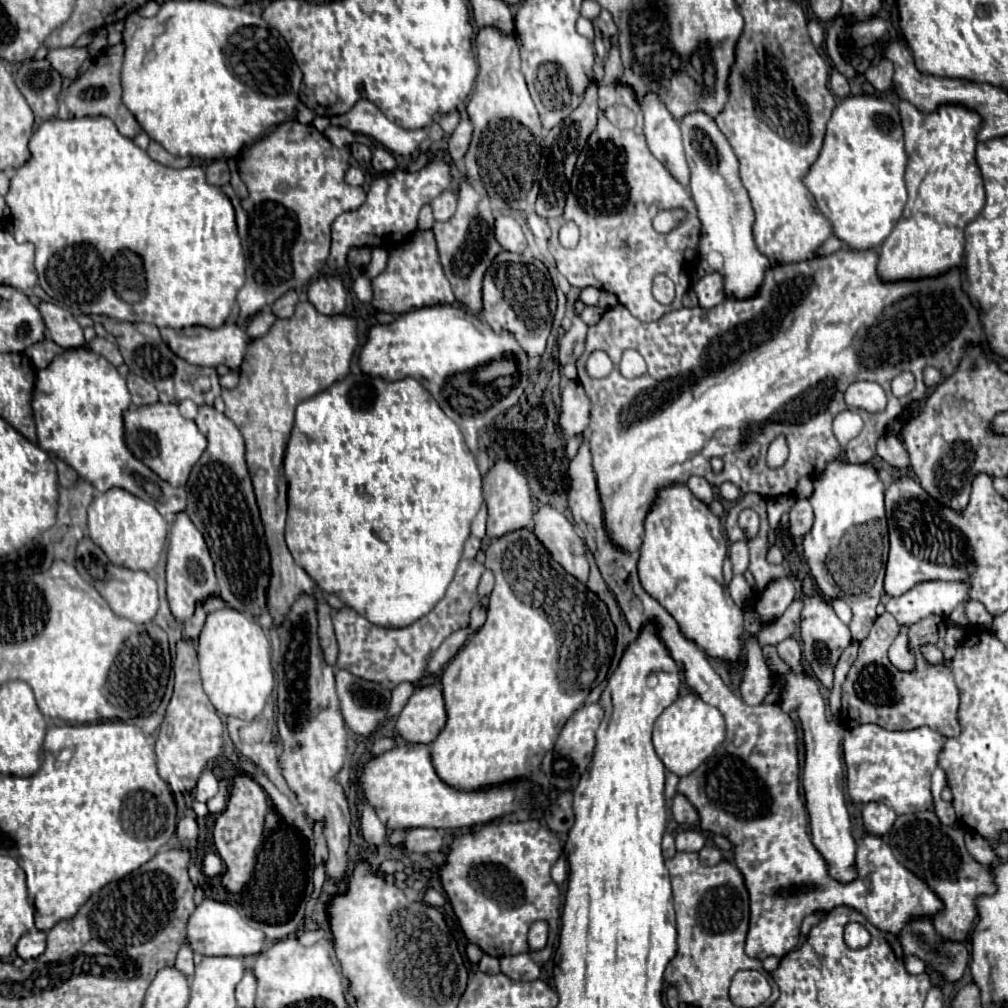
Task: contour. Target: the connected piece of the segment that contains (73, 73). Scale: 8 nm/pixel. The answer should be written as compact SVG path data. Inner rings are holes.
M73 47L53 49L47 55L47 61L59 71L61 77L77 77L77 69L83 65L85 59L87 49L73 49Z

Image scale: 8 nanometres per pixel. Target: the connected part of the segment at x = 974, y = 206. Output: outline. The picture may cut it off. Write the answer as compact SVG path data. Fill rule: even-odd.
M907 101L899 103L899 115L905 131L905 151L909 159L905 169L905 185L909 199L903 217L897 221L891 235L879 247L881 251L879 251L877 273L887 283L917 281L921 277L939 277L955 267L961 267L965 225L973 221L985 205L983 179L975 163L975 145L977 145L977 131L981 127L981 117L959 105L943 105L935 113L919 113Z

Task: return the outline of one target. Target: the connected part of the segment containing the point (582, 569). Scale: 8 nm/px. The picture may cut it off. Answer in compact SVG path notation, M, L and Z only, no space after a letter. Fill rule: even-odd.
M543 505L535 513L533 531L537 531L541 543L545 543L553 559L561 563L561 567L569 575L587 583L589 561L585 541L577 535L573 523L569 523L569 519L563 513L553 509L551 505Z

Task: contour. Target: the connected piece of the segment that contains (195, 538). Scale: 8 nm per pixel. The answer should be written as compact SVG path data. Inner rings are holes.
M177 513L177 519L171 525L167 551L167 601L173 617L181 623L191 619L197 603L205 601L211 595L217 595L217 577L213 571L213 561L209 557L205 539L185 513Z

